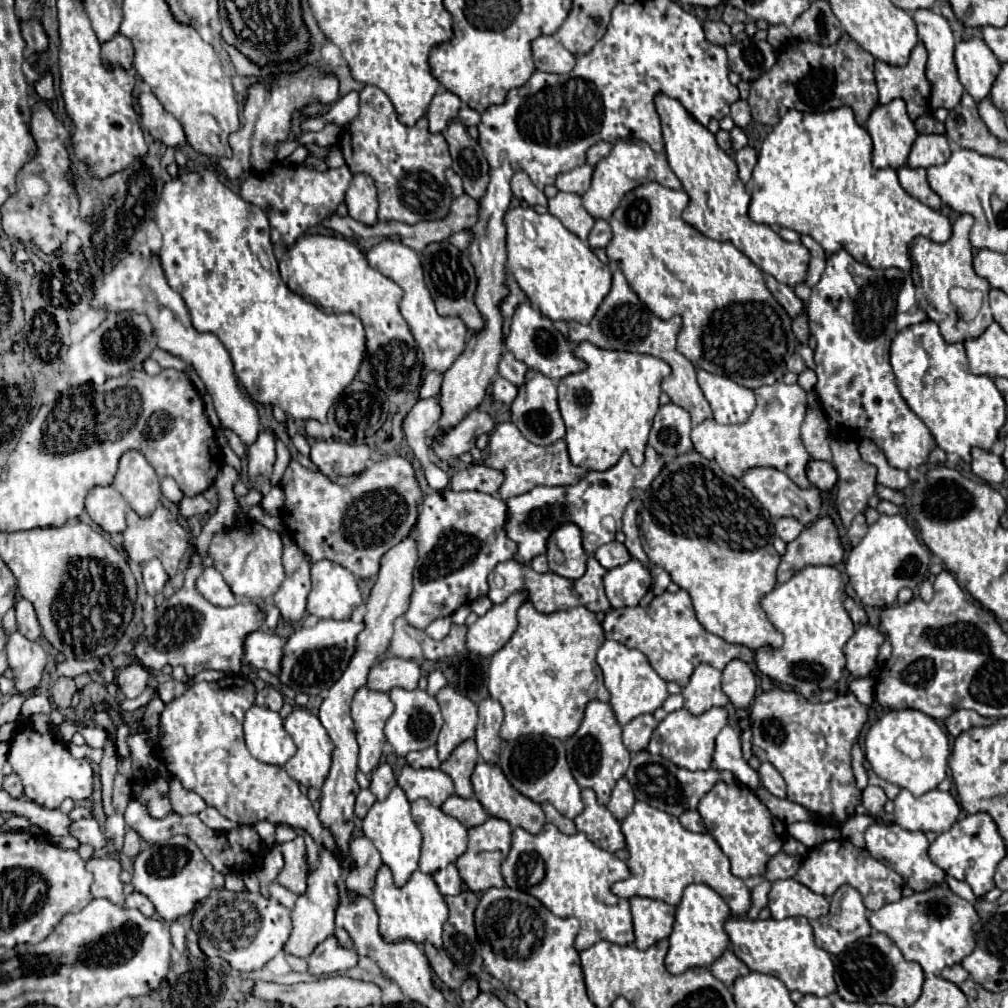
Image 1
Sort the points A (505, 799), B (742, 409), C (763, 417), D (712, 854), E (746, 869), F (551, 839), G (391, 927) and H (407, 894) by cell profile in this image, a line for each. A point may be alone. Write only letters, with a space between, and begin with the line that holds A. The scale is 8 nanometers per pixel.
A
B
C
D
E
F
G H

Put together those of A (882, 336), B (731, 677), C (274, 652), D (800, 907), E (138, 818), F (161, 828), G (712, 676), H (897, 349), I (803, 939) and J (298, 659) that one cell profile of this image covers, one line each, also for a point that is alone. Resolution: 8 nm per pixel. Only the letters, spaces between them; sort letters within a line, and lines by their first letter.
A
B
C
D
E F
G
H
I
J

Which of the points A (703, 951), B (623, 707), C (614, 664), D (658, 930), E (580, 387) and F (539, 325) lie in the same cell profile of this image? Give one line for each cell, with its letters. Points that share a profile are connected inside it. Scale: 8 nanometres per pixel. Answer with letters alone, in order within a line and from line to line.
A
B C
D
E
F

